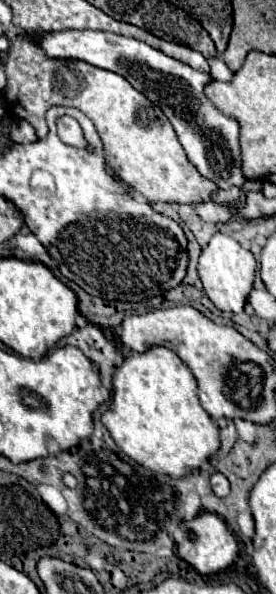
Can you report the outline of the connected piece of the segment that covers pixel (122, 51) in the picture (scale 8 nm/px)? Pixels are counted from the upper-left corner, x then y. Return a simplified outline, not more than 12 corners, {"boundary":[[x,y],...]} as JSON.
{"boundary":[[53,31],[53,59],[125,77],[165,113],[189,161],[219,189],[241,187],[239,123],[211,81],[143,41]]}

